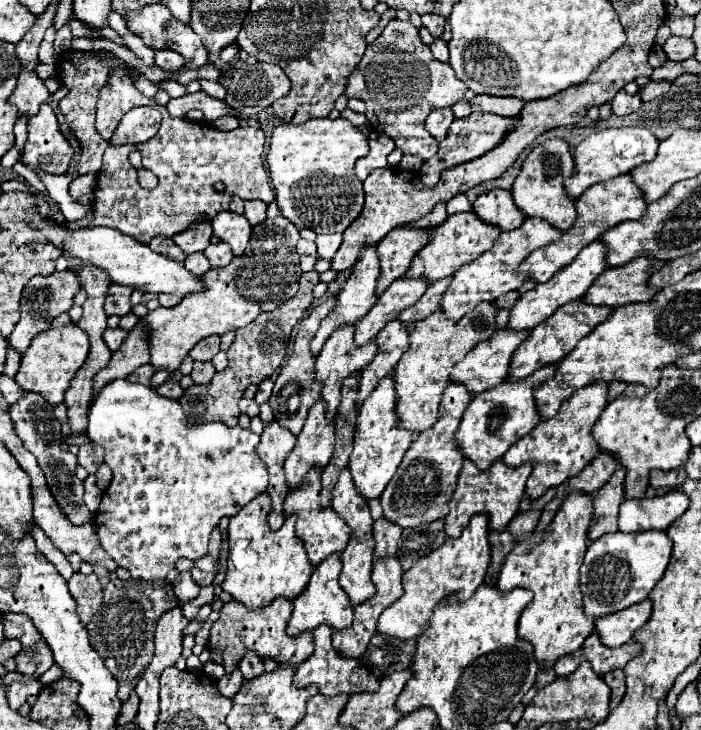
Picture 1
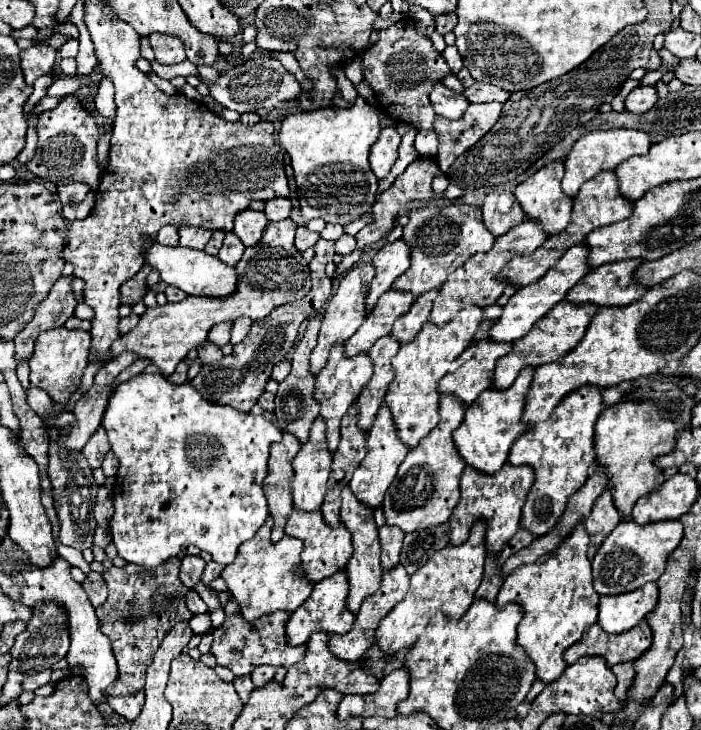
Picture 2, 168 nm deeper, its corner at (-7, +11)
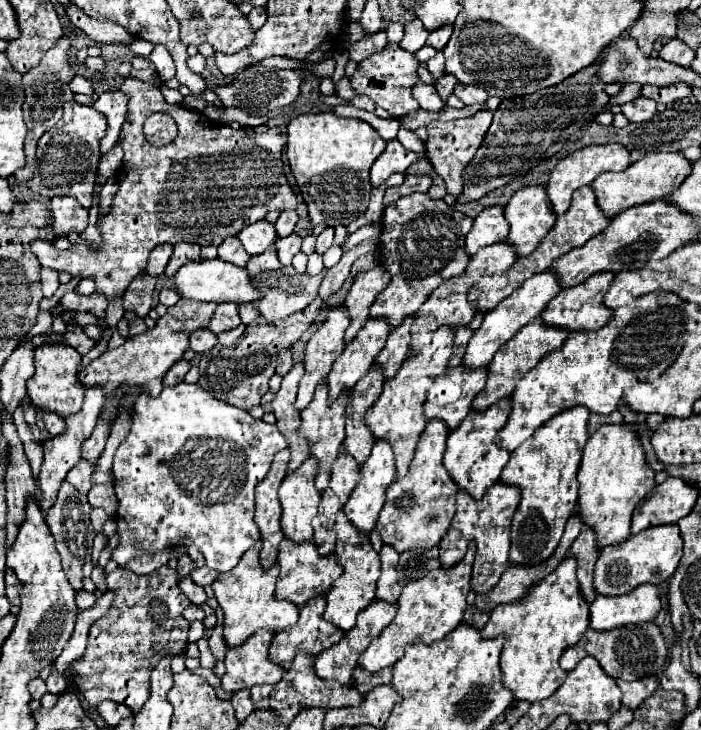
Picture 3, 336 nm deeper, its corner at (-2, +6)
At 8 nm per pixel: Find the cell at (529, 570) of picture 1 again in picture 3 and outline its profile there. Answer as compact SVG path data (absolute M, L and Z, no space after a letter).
M565 557L559 567L535 583L525 597L497 605L481 629L483 637L507 637L501 651L501 671L503 685L513 691L515 699L531 703L543 701L551 697L567 677L567 671L559 667L559 657L569 645L575 645L589 627L589 603L579 589L575 569L575 557Z

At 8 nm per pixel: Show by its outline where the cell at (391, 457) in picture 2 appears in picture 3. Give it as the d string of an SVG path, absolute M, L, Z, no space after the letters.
M377 439L375 445L373 445L373 451L371 451L371 455L369 455L369 459L367 459L367 461L361 465L361 469L359 469L361 479L359 479L357 487L353 489L349 501L347 501L345 507L343 507L347 519L349 519L351 523L355 523L355 527L361 529L361 533L367 533L367 535L369 535L369 531L371 531L371 529L375 527L375 523L377 523L379 511L381 511L381 507L383 507L383 503L385 503L385 489L395 481L395 465L393 465L393 463L395 463L395 459L393 459L391 445L389 445L387 441Z

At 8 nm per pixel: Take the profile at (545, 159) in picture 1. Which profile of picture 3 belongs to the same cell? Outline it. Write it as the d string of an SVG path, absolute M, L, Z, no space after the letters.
M541 185L519 189L505 205L505 217L511 225L507 241L517 245L519 257L533 253L557 219L549 203L547 189Z

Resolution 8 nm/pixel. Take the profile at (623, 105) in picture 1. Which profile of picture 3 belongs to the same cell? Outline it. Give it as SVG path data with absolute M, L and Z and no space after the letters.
M637 97L629 103L623 105L623 115L631 121L631 123L641 123L641 121L649 121L653 115L657 113L657 103L645 97Z

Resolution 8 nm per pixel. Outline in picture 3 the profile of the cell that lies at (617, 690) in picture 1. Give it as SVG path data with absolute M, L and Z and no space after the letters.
M645 677L645 679L631 681L631 683L623 681L623 679L615 679L615 681L617 681L619 689L623 691L623 705L627 705L631 711L659 687L655 677Z

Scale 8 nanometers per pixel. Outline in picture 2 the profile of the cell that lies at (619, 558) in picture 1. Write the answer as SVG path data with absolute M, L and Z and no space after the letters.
M632 520L620 522L618 528L604 540L604 544L600 546L600 550L592 560L594 590L600 596L624 594L644 586L646 582L658 582L658 578L666 570L670 554L678 548L680 540L682 540L682 524L678 520L652 522L648 526L640 526Z

